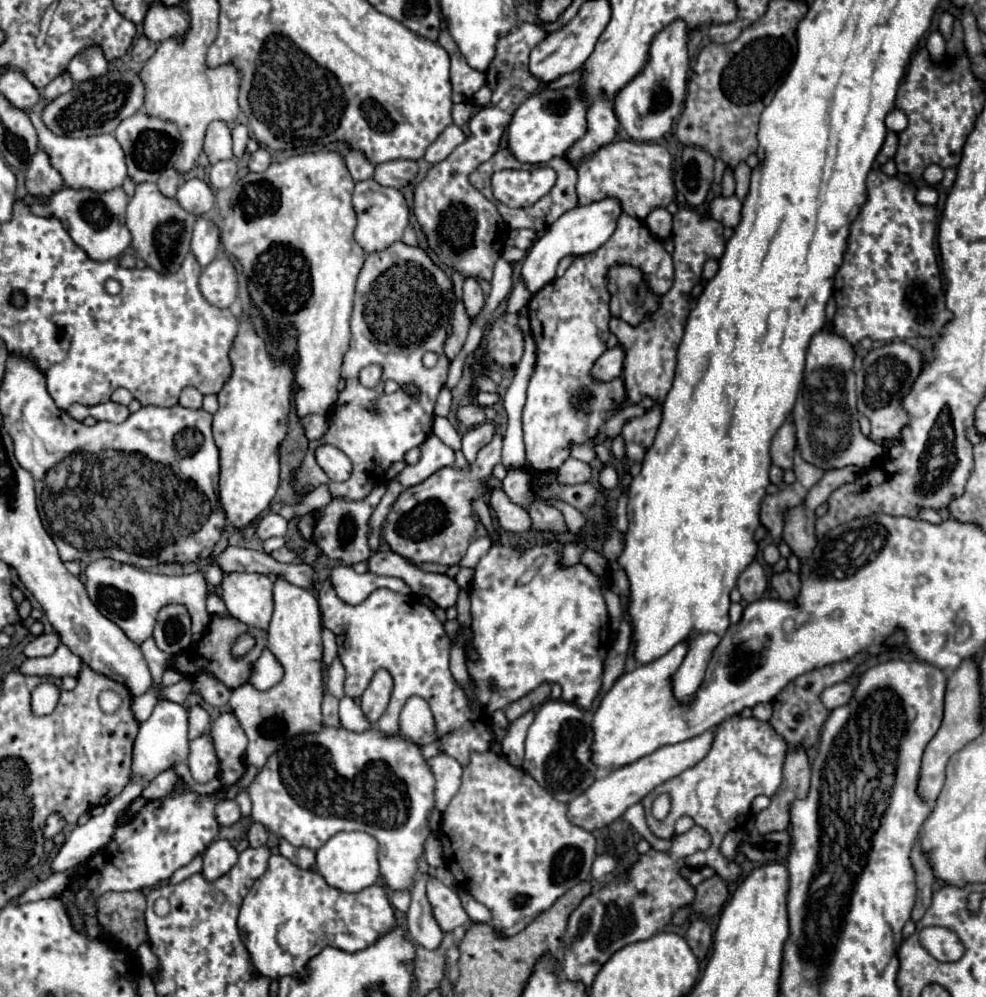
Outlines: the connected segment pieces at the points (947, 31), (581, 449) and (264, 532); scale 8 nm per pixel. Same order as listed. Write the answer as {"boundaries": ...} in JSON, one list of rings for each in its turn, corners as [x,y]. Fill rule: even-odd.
{"boundaries":[[[[944,12],[939,20],[939,31],[947,41],[952,34],[952,28],[954,23],[954,16],[948,12]]],[[[587,443],[587,445],[577,445],[577,447],[573,447],[571,455],[573,455],[575,459],[587,461],[587,463],[591,463],[591,461],[597,457],[597,453],[595,453],[595,449],[593,449],[593,443]]],[[[267,513],[265,517],[261,517],[259,527],[257,527],[257,537],[261,541],[269,539],[269,537],[283,537],[287,533],[287,521],[277,515],[277,513]]]]}

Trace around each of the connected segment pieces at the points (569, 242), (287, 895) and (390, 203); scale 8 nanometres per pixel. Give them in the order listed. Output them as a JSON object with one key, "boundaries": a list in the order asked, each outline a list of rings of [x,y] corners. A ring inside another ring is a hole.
{"boundaries":[[[[613,197],[593,201],[589,205],[577,205],[571,211],[563,213],[553,225],[547,227],[547,231],[527,251],[527,257],[521,267],[521,279],[523,279],[525,287],[531,293],[537,293],[541,287],[545,287],[547,283],[551,283],[555,279],[555,269],[565,255],[587,255],[587,253],[599,249],[603,243],[607,243],[615,231],[615,225],[617,225],[617,219],[621,213],[623,213],[621,203],[619,203],[619,199],[613,199]]],[[[271,855],[269,867],[263,877],[249,889],[241,913],[239,913],[239,933],[249,951],[253,967],[267,977],[269,981],[279,981],[281,977],[307,977],[307,963],[319,955],[325,947],[335,947],[347,953],[357,953],[373,945],[379,937],[387,935],[393,929],[395,911],[387,899],[387,891],[379,885],[371,885],[359,893],[341,893],[325,883],[325,879],[313,869],[303,871],[297,865],[289,863],[283,855]]],[[[367,179],[365,183],[355,183],[353,209],[357,213],[357,225],[353,237],[365,253],[377,253],[387,249],[389,245],[393,245],[403,237],[403,231],[409,225],[409,207],[405,197],[397,189],[373,183],[373,179]]]]}

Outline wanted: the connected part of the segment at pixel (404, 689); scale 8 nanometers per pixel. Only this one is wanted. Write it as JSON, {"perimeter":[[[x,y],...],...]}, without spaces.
{"perimeter":[[[325,579],[317,589],[317,599],[323,627],[333,631],[337,639],[337,655],[345,667],[345,695],[357,699],[379,669],[389,671],[393,677],[389,707],[377,723],[381,731],[395,733],[399,729],[399,711],[403,703],[411,695],[419,695],[431,705],[437,743],[441,743],[443,753],[455,757],[465,767],[473,751],[487,751],[491,747],[493,735],[489,731],[489,717],[487,725],[483,727],[483,713],[469,707],[465,691],[451,677],[451,639],[443,631],[443,623],[421,603],[417,595],[401,595],[391,589],[377,589],[363,603],[349,605],[337,597],[333,583]]]}

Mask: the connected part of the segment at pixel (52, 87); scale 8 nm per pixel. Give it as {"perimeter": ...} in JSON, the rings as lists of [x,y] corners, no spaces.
{"perimeter":[[[63,73],[61,77],[55,77],[55,79],[43,89],[43,99],[45,99],[45,101],[53,101],[53,99],[57,99],[59,95],[71,91],[71,87],[73,87],[73,81],[69,79],[67,73]]]}

